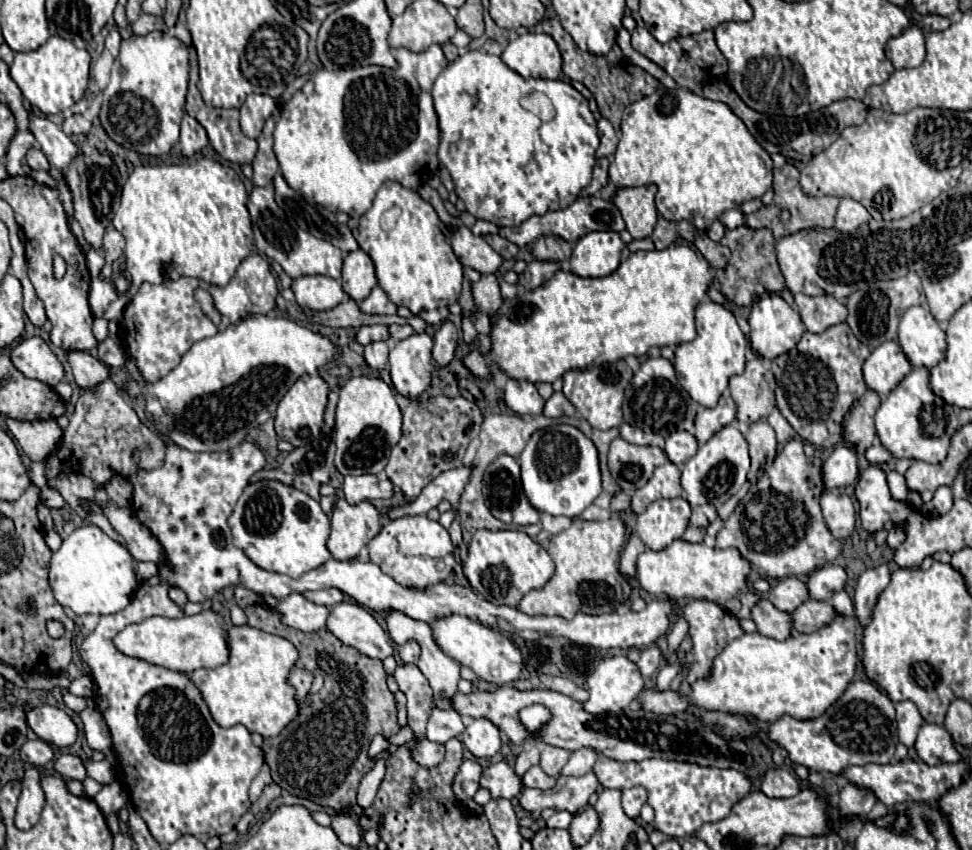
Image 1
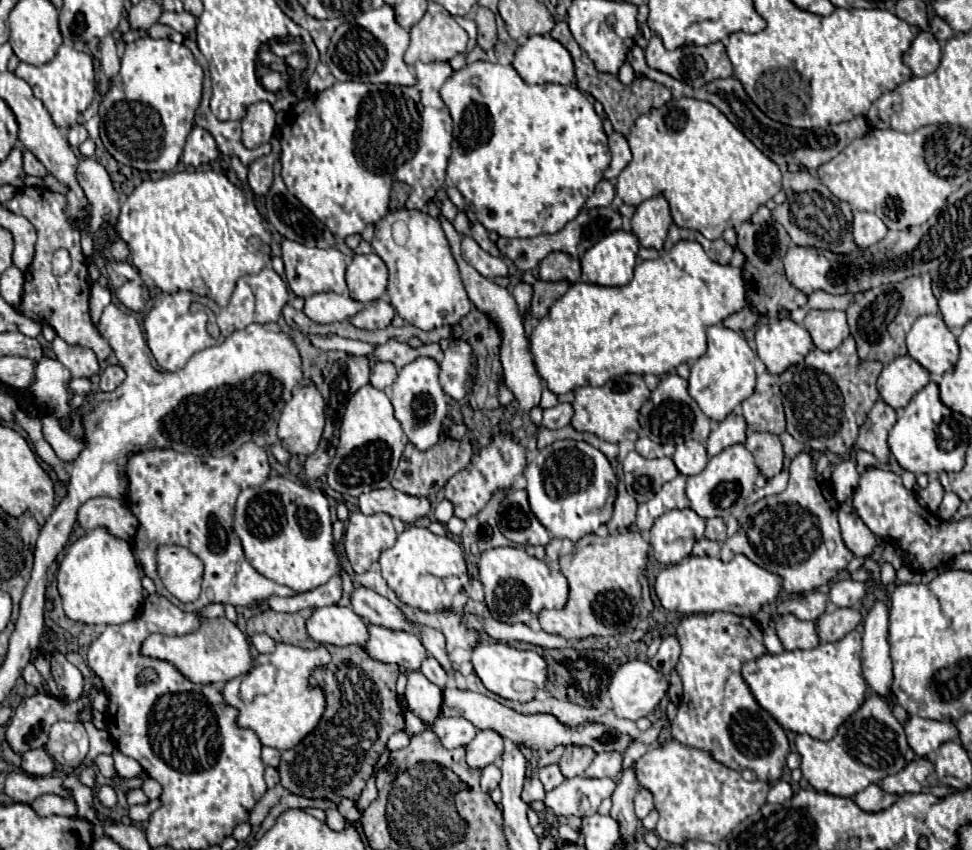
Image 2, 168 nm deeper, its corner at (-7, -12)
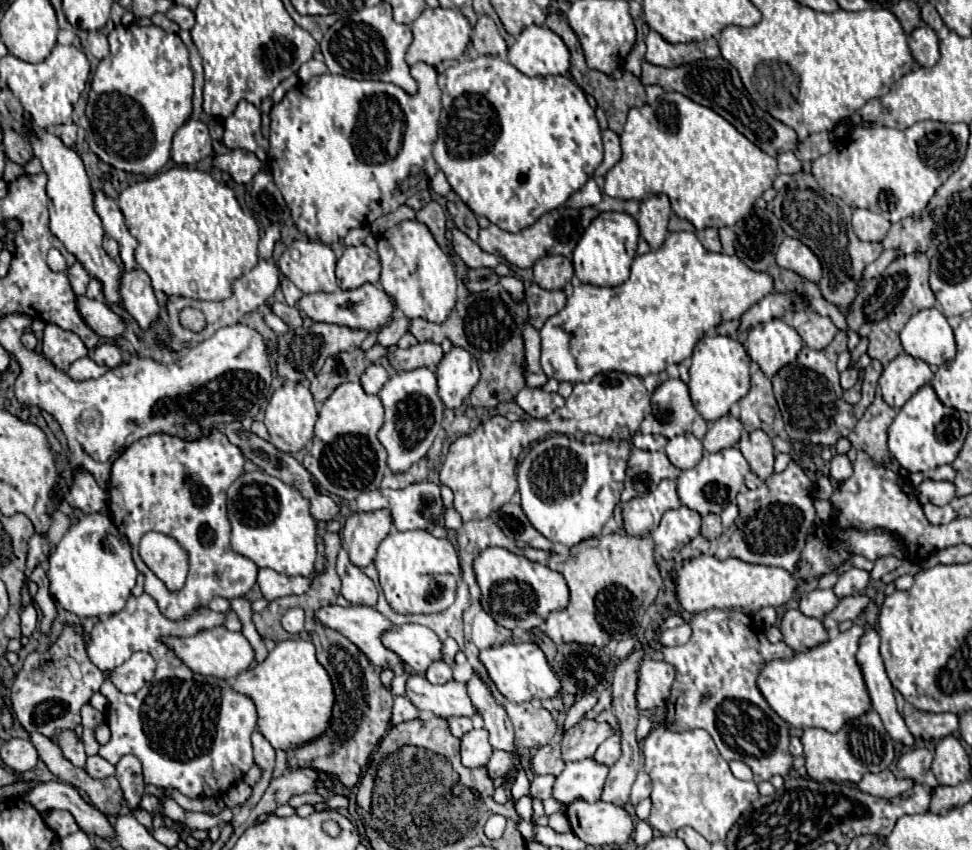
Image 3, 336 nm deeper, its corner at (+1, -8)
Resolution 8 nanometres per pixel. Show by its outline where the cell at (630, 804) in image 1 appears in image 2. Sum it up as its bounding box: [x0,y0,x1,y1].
[634,789,654,819]

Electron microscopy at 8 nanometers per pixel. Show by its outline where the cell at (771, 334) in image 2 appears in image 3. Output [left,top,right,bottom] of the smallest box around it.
[746,319,802,377]

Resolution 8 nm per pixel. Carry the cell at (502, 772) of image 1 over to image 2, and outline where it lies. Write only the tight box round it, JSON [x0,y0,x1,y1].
[522,777,546,803]

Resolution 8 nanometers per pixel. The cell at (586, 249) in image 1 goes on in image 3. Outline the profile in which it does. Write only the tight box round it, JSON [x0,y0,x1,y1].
[574,213,638,285]

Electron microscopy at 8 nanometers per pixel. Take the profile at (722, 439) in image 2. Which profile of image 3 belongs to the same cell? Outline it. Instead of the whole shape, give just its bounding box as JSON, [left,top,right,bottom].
[702,413,742,453]

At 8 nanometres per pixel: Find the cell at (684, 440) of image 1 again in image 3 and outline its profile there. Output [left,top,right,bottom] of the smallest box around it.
[666,435,702,469]

